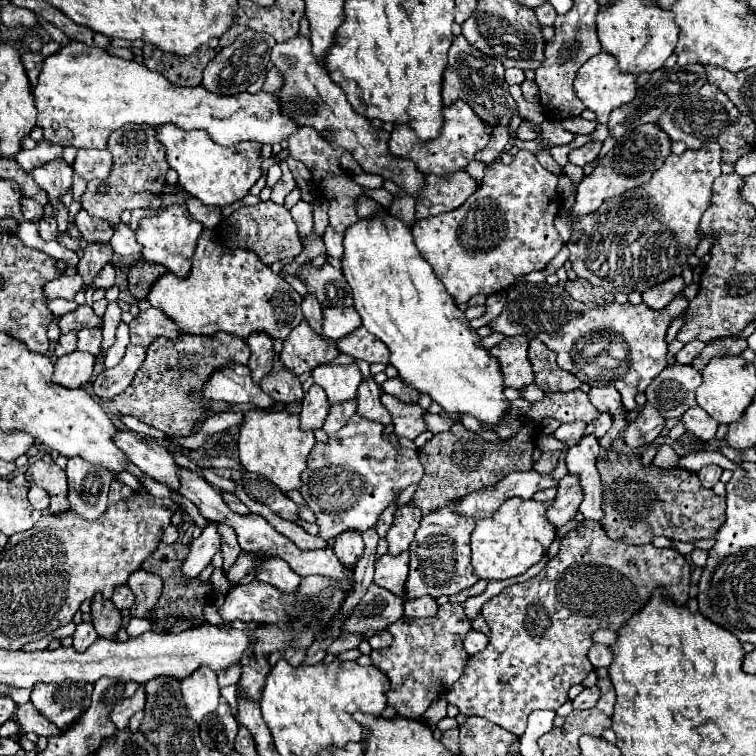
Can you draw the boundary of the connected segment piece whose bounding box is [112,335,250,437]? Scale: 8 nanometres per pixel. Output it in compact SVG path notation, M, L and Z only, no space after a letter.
M182 335L178 339L156 337L146 359L136 371L132 383L112 399L112 405L122 415L132 415L146 425L152 425L166 433L168 437L190 437L198 425L198 417L206 413L226 413L232 405L226 401L204 399L196 393L202 391L210 375L230 363L248 363L250 349L244 339L234 339L230 335L216 335L216 339Z

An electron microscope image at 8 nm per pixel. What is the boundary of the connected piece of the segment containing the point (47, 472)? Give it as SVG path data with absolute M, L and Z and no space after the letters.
M36 461L32 465L28 465L28 473L26 475L26 483L28 487L38 485L42 487L48 497L50 497L50 513L58 515L68 511L68 503L66 503L66 473L64 469L60 469L56 463L44 463L44 461Z

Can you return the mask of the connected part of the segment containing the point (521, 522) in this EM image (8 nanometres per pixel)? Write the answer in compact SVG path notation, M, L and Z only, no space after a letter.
M512 497L504 501L490 519L478 519L472 531L472 567L478 579L508 579L526 573L534 563L538 563L556 531L546 521L548 503L538 503L534 499Z

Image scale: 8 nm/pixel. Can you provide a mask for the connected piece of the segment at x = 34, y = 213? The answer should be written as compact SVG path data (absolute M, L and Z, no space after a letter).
M22 197L22 215L26 215L26 221L36 221L44 217L44 207L32 199Z

